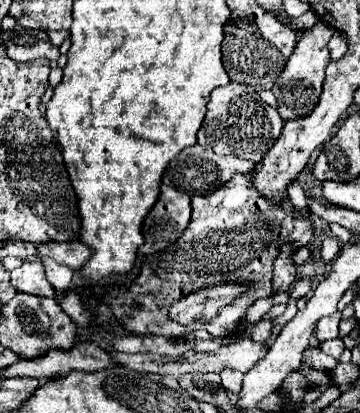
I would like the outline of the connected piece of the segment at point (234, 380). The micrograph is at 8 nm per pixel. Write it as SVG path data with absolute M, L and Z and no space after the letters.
M224 369L220 373L222 377L222 387L226 389L226 393L230 395L238 395L240 393L240 385L242 385L242 373L240 371L232 371L232 369Z

